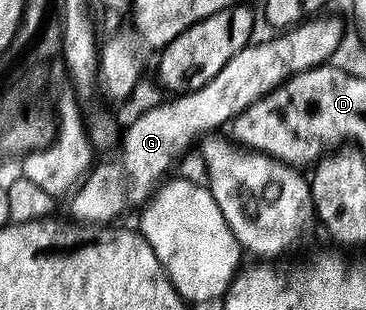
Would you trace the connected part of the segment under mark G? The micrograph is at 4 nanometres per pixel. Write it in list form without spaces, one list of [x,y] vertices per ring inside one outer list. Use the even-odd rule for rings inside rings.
[[[311,16],[279,33],[282,34],[279,38],[270,38],[267,42],[255,41],[245,46],[240,52],[236,52],[236,56],[232,56],[232,60],[228,60],[228,64],[224,64],[224,68],[220,68],[220,72],[216,72],[216,76],[212,76],[212,80],[208,80],[208,84],[204,84],[204,88],[196,88],[190,94],[171,97],[169,99],[171,102],[162,102],[159,106],[144,111],[121,135],[116,146],[118,155],[108,159],[107,162],[100,164],[98,162],[82,178],[77,189],[69,195],[71,214],[69,217],[78,224],[110,224],[115,221],[113,218],[118,218],[129,210],[137,211],[139,207],[149,202],[150,195],[171,173],[169,170],[173,168],[174,161],[190,145],[194,146],[203,136],[217,131],[219,129],[217,126],[225,127],[240,111],[247,110],[253,102],[275,90],[281,82],[287,82],[292,76],[311,70],[314,66],[329,63],[332,52],[336,52],[336,44],[340,44],[344,27],[338,18],[326,18],[323,22],[320,19],[321,17]]]

